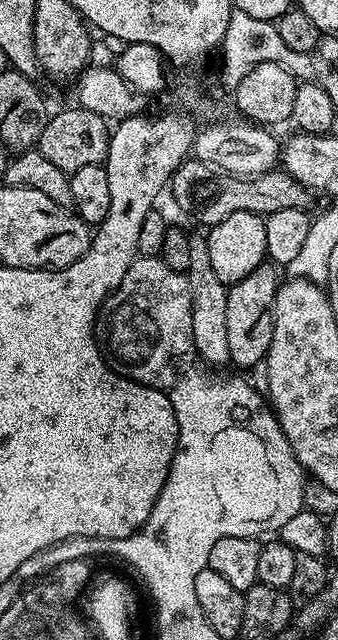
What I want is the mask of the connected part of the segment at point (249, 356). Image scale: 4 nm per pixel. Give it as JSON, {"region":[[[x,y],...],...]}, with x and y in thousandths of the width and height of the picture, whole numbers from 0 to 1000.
{"region":[[[781,409],[734,428],[734,434],[710,434],[710,441],[675,450],[675,553],[680,569],[704,575],[751,575],[784,564],[793,547],[805,541],[805,516],[811,514],[811,467],[828,442],[825,420],[808,411]]]}

